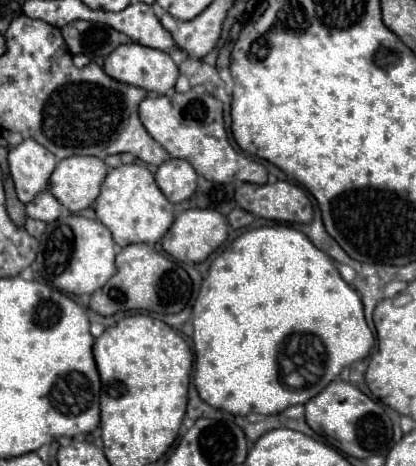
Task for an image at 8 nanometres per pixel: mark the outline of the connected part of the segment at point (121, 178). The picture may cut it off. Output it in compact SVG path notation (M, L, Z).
M131 163L115 167L107 173L107 179L101 185L101 195L95 201L97 219L109 227L113 241L121 247L131 243L157 243L173 223L173 205L159 191L155 177L147 165Z

